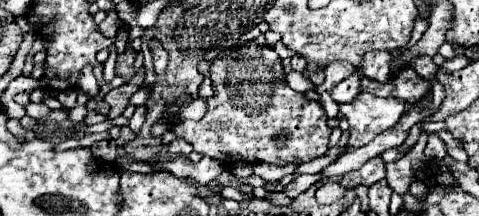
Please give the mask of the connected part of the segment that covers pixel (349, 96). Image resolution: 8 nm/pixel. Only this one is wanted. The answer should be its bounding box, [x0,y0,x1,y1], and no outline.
[331,70,363,102]

